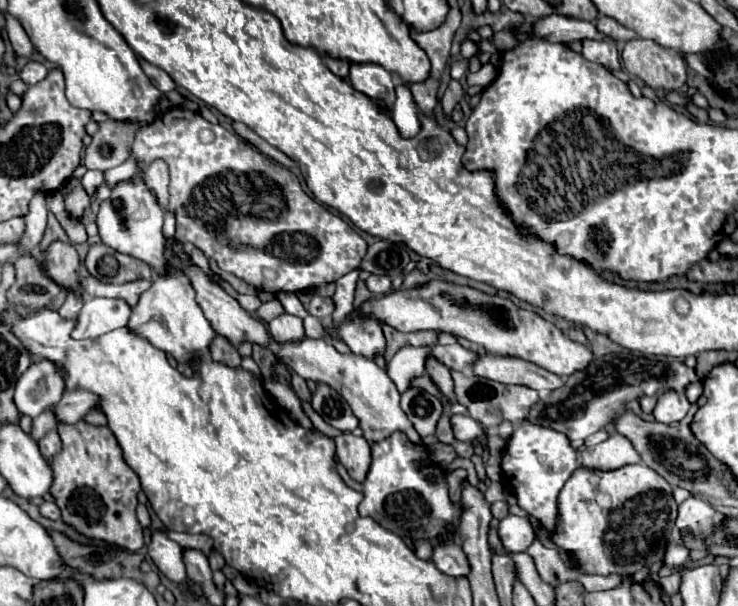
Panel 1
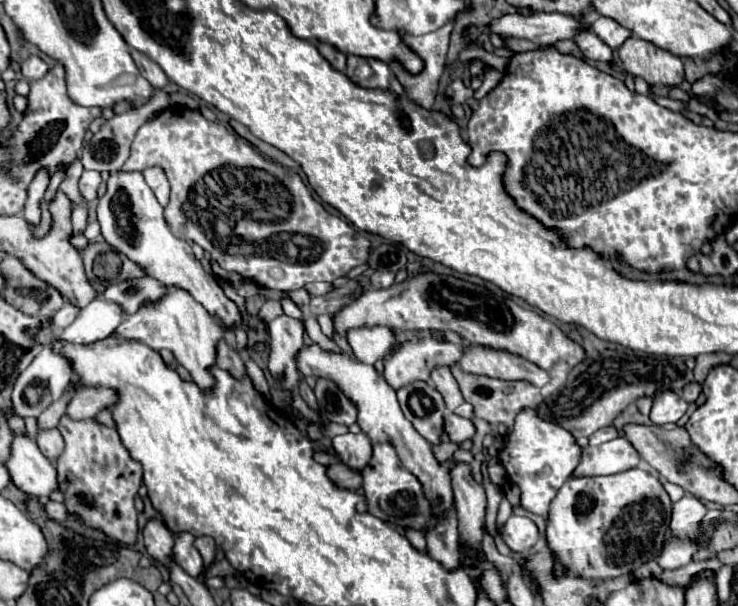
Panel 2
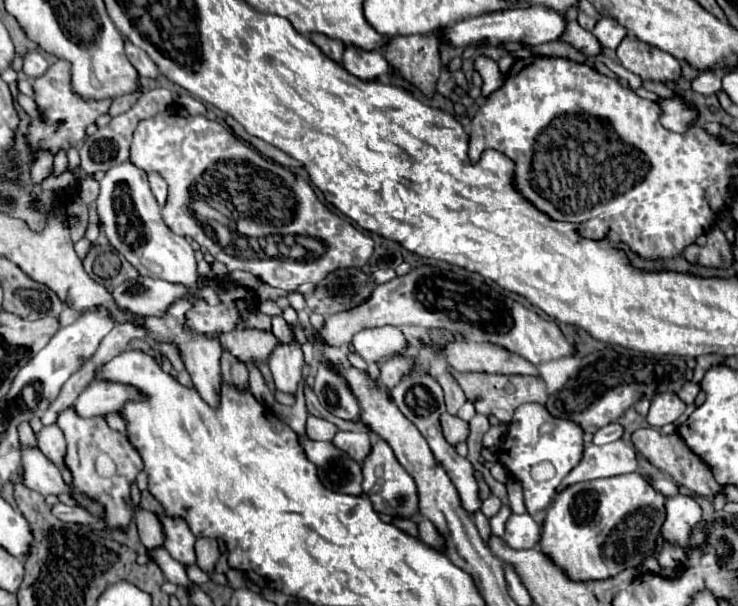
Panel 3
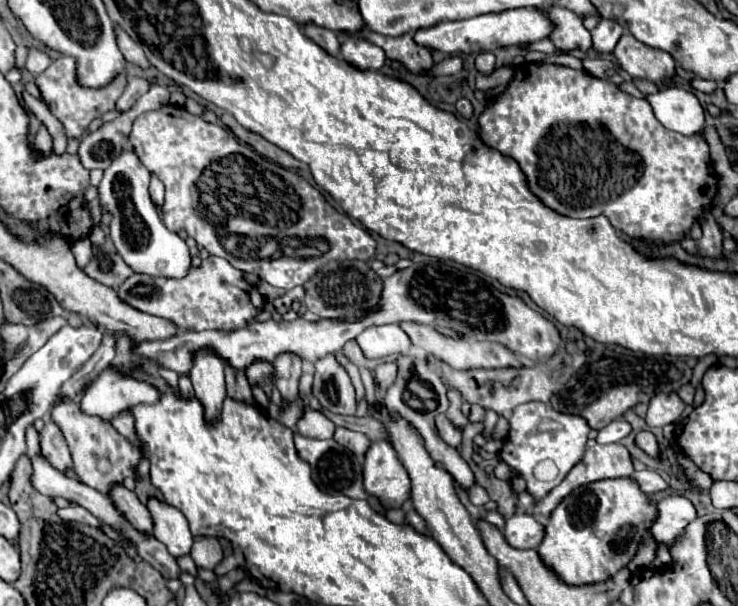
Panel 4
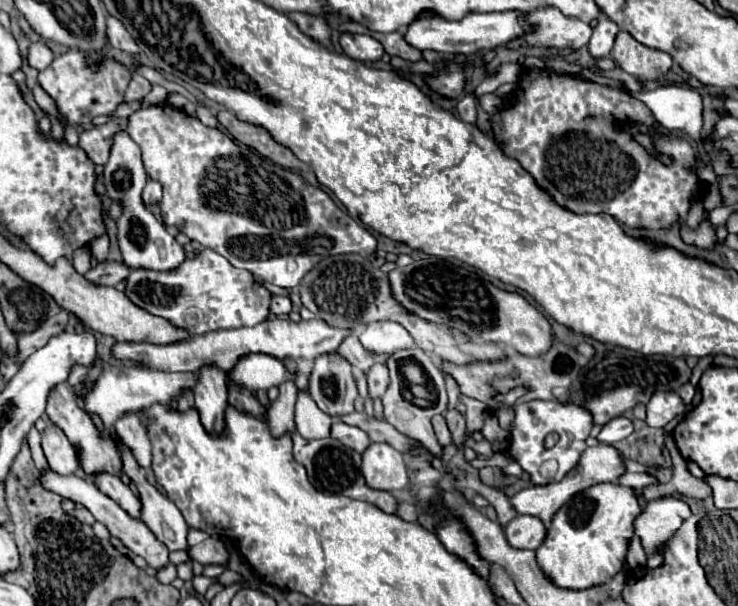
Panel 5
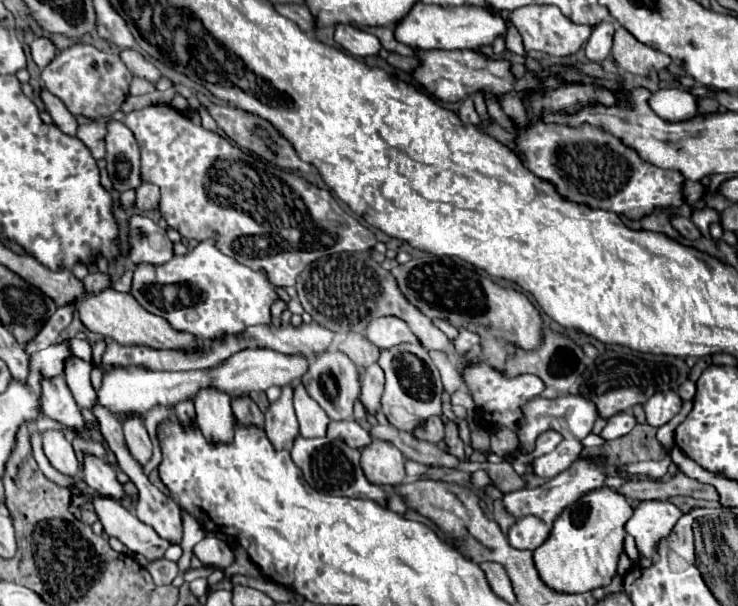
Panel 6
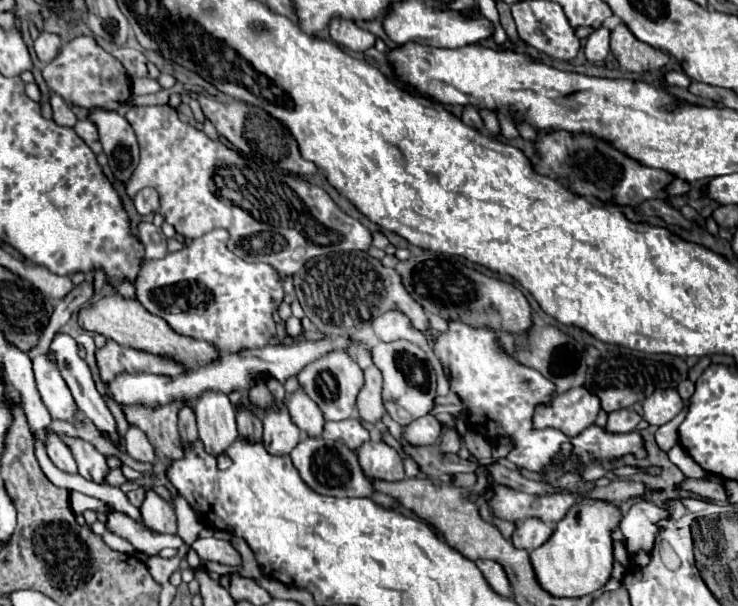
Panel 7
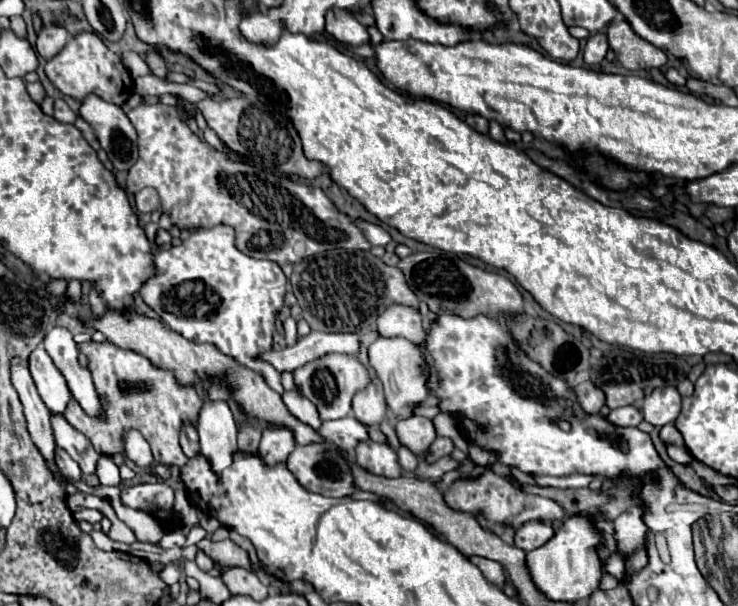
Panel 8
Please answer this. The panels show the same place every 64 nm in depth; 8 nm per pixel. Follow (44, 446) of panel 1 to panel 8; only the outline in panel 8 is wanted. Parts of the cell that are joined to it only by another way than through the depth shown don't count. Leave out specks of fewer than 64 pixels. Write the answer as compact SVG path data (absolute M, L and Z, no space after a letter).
M56 448L56 466L60 468L60 472L62 472L66 478L70 478L70 480L74 480L74 482L78 482L78 480L82 478L80 466L78 466L78 464L70 458L70 454L64 452L62 448Z

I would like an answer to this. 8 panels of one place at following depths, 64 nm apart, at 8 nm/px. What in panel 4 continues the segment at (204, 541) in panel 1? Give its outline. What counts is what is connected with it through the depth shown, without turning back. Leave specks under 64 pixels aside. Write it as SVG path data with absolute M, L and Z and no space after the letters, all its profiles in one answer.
M204 538L200 542L194 542L190 556L196 562L196 566L212 570L224 558L224 552L222 552L222 546L216 538Z

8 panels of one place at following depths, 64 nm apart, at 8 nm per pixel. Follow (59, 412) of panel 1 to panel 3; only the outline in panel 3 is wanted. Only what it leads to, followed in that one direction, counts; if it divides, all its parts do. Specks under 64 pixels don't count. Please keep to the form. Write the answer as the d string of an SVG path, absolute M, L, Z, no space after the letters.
M94 380L76 400L74 410L84 416L106 416L112 412L120 412L122 404L146 400L138 388L130 388L130 384L114 384L110 380Z

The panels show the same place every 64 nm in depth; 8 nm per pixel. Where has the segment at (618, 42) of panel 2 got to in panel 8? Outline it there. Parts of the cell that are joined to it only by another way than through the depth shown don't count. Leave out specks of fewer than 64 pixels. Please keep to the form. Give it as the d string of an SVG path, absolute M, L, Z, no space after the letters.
M594 34L588 38L588 44L584 48L584 62L594 66L594 64L600 64L604 60L608 52L608 42L606 42L606 36L604 34Z

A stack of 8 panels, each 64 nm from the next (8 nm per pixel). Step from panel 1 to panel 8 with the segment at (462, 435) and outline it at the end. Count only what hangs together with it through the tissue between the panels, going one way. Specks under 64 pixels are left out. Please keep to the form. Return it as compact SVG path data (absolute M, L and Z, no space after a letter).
M412 416L410 420L398 420L394 428L396 428L400 444L406 446L416 456L424 454L424 450L428 450L428 446L436 438L436 430L434 430L432 420L420 418L420 416Z

